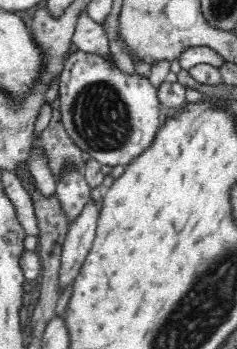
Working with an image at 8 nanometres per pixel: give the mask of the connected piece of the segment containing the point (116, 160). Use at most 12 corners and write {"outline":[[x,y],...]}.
{"outline":[[102,54],[68,55],[65,130],[125,166],[160,127],[157,87]]}

